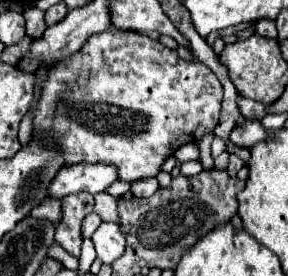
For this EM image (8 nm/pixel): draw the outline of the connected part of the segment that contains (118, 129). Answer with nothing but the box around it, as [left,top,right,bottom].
[33,30,223,182]

